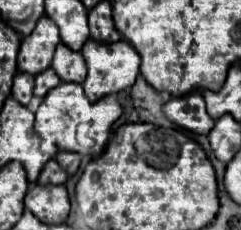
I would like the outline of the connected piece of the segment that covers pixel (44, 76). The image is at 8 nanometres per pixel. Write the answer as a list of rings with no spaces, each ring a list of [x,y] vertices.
[[[47,68],[45,72],[41,72],[41,74],[37,74],[35,76],[35,96],[37,98],[43,98],[49,90],[53,90],[55,86],[59,86],[59,76],[53,72],[53,68]]]

